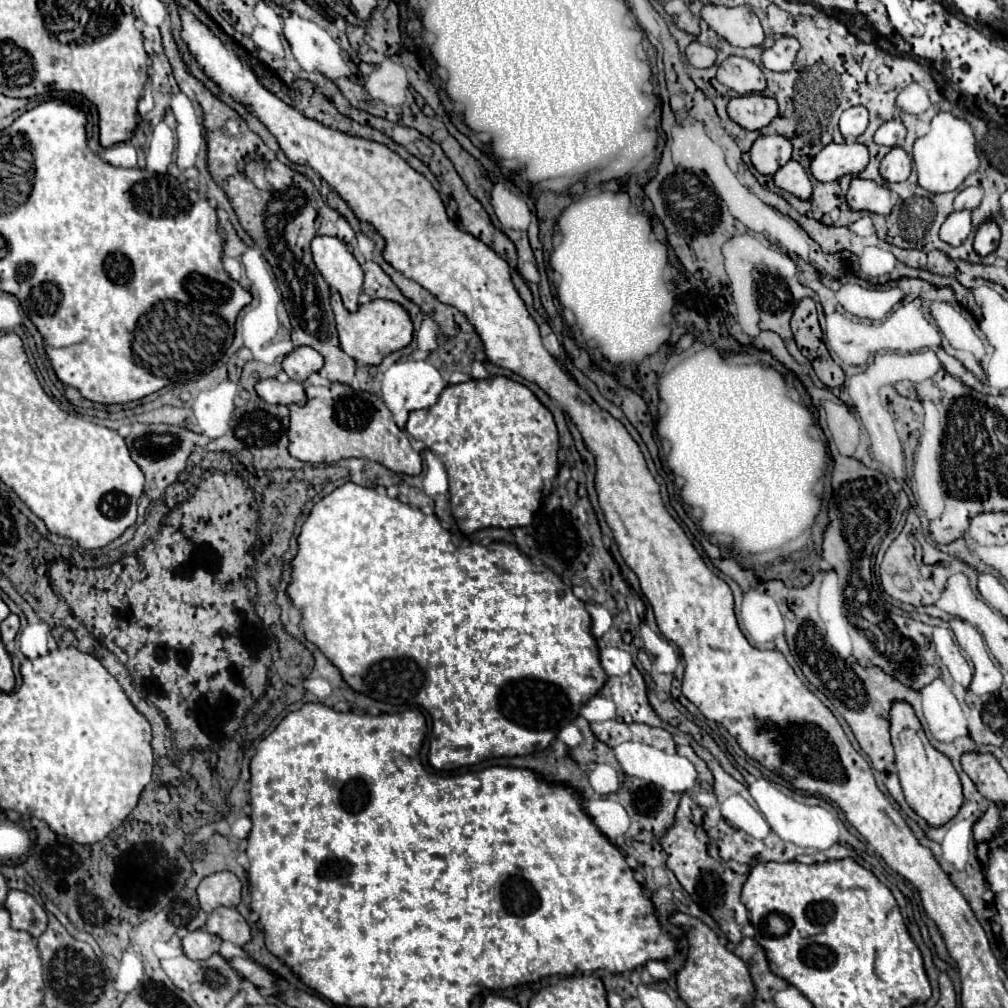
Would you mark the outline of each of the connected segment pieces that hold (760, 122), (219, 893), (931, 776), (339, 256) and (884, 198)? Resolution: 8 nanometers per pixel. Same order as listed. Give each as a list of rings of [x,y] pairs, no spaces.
[[[745,94],[729,100],[727,114],[747,130],[761,130],[777,116],[777,102],[763,94]]]
[[[217,872],[201,880],[197,896],[201,910],[207,914],[219,906],[237,906],[241,902],[241,882],[233,872]]]
[[[895,700],[889,716],[891,716],[889,718],[891,744],[895,748],[895,766],[899,772],[899,782],[901,782],[905,800],[931,826],[941,826],[947,820],[951,820],[963,804],[959,776],[957,776],[951,760],[931,746],[931,742],[925,736],[923,726],[921,726],[919,718],[915,716],[915,710],[909,702]]]
[[[315,236],[311,252],[321,276],[331,288],[339,290],[345,308],[355,312],[359,308],[357,298],[363,288],[363,270],[347,250],[347,244],[333,236]]]
[[[853,176],[847,192],[847,204],[853,210],[867,210],[875,214],[889,214],[893,204],[891,204],[891,192],[889,188],[865,180],[859,176]]]

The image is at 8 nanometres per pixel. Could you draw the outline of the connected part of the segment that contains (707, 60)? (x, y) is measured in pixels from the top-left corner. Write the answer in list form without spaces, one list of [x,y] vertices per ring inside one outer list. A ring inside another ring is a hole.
[[[693,40],[693,42],[687,46],[685,54],[687,54],[689,64],[695,66],[695,68],[709,68],[709,66],[713,66],[713,62],[715,62],[715,48],[705,46],[705,44],[699,44],[697,40]]]

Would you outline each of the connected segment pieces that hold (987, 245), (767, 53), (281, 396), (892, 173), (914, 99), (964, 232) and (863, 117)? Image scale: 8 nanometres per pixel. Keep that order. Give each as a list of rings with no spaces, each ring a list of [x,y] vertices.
[[[993,218],[985,220],[975,232],[975,252],[985,256],[991,254],[999,244],[999,226]]]
[[[783,36],[779,40],[775,40],[775,44],[771,48],[765,48],[761,54],[761,62],[767,70],[775,70],[775,72],[785,72],[793,66],[795,62],[795,54],[799,50],[799,42],[793,40],[791,36]]]
[[[277,378],[271,380],[261,380],[255,384],[257,394],[261,400],[269,404],[305,404],[305,388],[301,382],[279,382]]]
[[[893,146],[889,154],[881,160],[881,176],[889,182],[903,182],[909,178],[911,172],[911,160],[907,152],[901,146]]]
[[[913,82],[897,96],[897,106],[909,114],[921,114],[931,106],[931,100],[927,90],[919,82]]]
[[[961,210],[947,216],[939,230],[939,238],[951,246],[959,246],[971,234],[971,212]]]
[[[853,106],[849,110],[845,110],[841,114],[841,120],[839,120],[839,130],[843,134],[843,138],[857,138],[865,132],[869,124],[869,112],[865,106]]]

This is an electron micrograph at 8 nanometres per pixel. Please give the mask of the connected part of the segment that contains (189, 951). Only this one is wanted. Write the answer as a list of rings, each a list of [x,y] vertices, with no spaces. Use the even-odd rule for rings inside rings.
[[[205,930],[189,932],[183,938],[183,952],[191,960],[207,960],[215,952],[219,952],[219,946],[221,946],[221,940],[213,934],[207,934]]]

